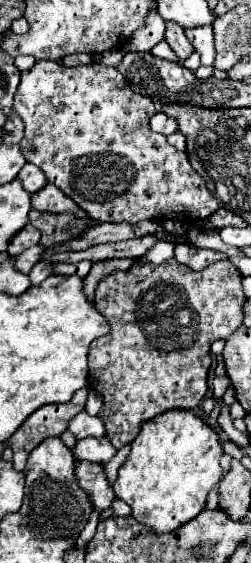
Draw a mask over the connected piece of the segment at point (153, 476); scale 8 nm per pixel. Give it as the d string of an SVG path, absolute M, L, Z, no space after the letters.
M171 410L141 426L139 436L131 442L131 452L113 484L119 500L131 506L131 516L155 534L171 532L207 504L207 494L221 480L219 458L223 454L217 432L189 410Z

